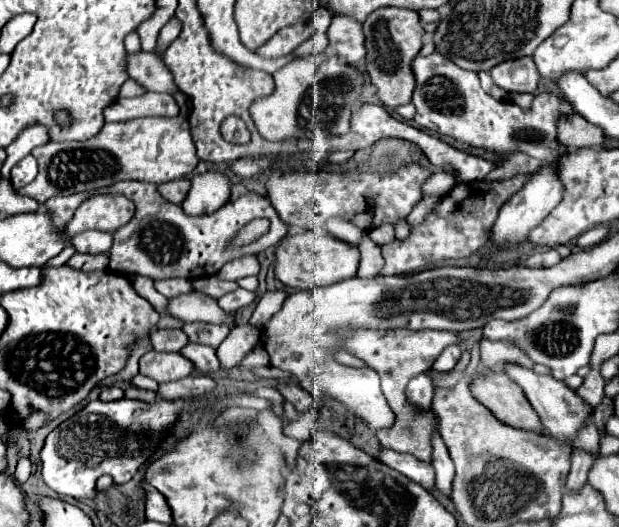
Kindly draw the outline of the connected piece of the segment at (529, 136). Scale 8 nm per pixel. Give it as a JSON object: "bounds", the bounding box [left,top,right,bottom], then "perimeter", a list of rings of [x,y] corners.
{"bounds":[411,52,573,180],"perimeter":[[[433,52],[429,56],[417,56],[411,62],[411,70],[415,76],[415,90],[411,102],[417,110],[413,122],[421,130],[451,136],[459,142],[507,156],[507,160],[503,160],[501,166],[489,174],[489,180],[535,172],[541,164],[553,162],[561,154],[565,154],[565,148],[557,142],[555,124],[559,116],[571,114],[573,108],[565,100],[559,100],[555,94],[535,96],[531,108],[523,112],[513,102],[499,102],[489,96],[481,88],[477,72],[459,68],[439,52]]]}

